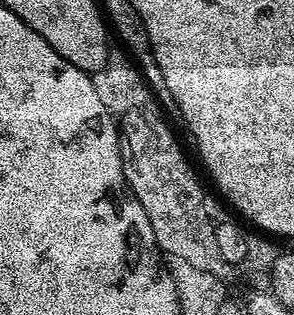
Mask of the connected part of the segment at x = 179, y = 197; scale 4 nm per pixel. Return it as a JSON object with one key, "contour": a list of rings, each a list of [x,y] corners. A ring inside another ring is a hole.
{"contour":[[[147,108],[127,110],[118,124],[126,185],[144,208],[152,224],[154,243],[161,253],[192,267],[200,264],[204,268],[212,268],[212,272],[226,278],[230,268],[218,264],[219,247],[212,240],[216,228],[206,210],[204,188],[171,128],[158,113]]]}

